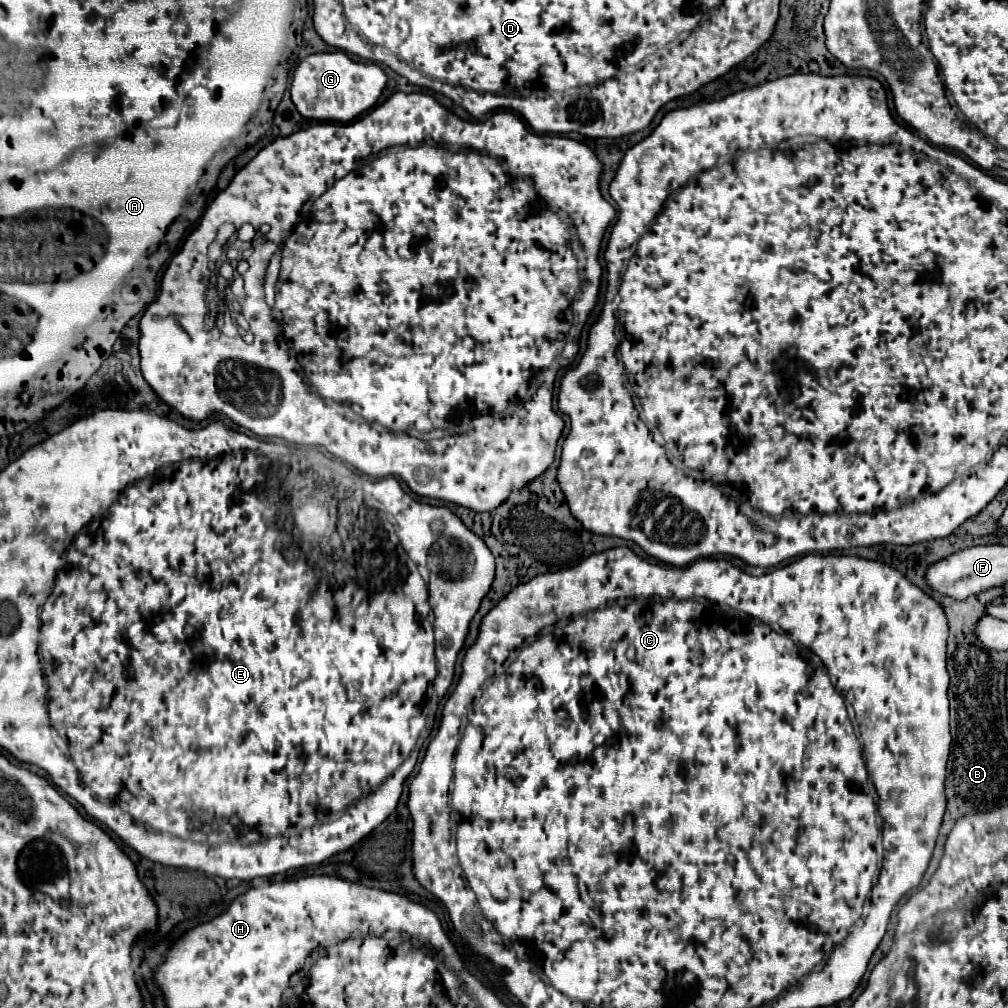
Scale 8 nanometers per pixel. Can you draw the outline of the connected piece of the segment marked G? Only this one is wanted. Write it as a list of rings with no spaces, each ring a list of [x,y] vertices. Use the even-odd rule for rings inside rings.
[[[338,50],[306,56],[294,70],[290,98],[304,118],[350,122],[376,104],[384,86],[386,74],[378,64],[354,62],[348,54]]]

